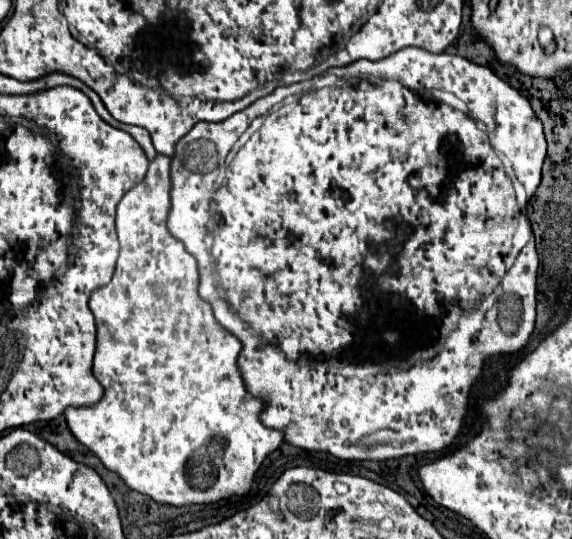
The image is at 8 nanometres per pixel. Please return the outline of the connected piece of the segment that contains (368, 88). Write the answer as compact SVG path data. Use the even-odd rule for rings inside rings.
M418 47L404 48L396 55L388 57L386 61L374 63L374 61L360 59L348 67L331 68L317 75L313 86L308 81L290 86L279 86L274 93L258 99L244 111L228 117L226 121L196 123L196 127L192 127L192 131L188 131L188 135L184 135L176 143L176 155L172 157L172 163L170 163L172 207L168 215L168 231L178 241L182 241L186 251L192 253L198 261L200 297L212 305L216 321L226 331L236 335L242 343L242 351L238 355L238 369L242 373L248 393L258 397L264 403L260 421L270 429L280 429L284 433L284 441L290 445L296 445L308 451L326 451L344 461L358 461L358 459L386 461L386 459L398 459L404 455L440 451L448 447L460 435L464 427L464 419L468 413L468 397L476 379L484 371L486 359L494 355L518 353L522 347L526 347L534 331L537 305L536 271L538 271L539 260L531 224L528 218L523 217L525 217L529 197L534 195L534 191L538 189L542 181L544 159L546 159L544 127L542 127L542 121L536 119L530 107L530 101L524 95L520 95L514 87L498 79L488 67L476 65L460 55L448 55L448 53L434 55ZM414 355L419 357L417 362L413 362L406 369L399 368ZM307 357L324 357L330 363L346 363L346 366L343 366L342 374L332 375L327 370L319 372L322 369L316 369L317 363Z

